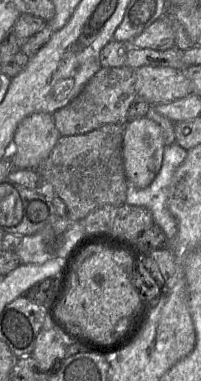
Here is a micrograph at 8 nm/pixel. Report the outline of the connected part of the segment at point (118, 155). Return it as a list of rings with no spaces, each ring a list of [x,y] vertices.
[[[104,124],[88,133],[60,136],[48,157],[35,169],[53,186],[55,195],[64,201],[70,219],[83,220],[91,211],[104,205],[119,207],[126,203],[127,178],[122,158],[124,131],[125,124]]]

